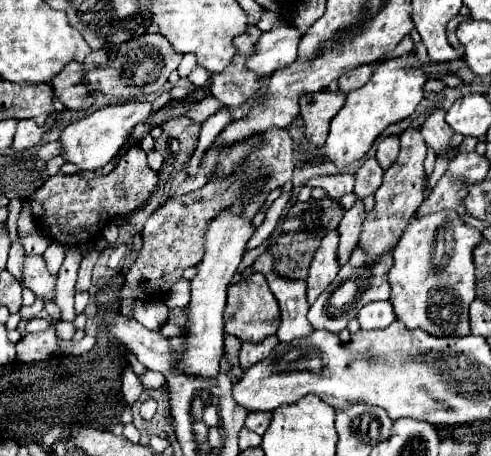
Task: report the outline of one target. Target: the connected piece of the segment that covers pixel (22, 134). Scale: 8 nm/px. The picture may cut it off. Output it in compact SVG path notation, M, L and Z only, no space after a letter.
M18 120L18 130L16 130L16 136L14 136L14 144L12 148L14 150L26 150L26 148L32 148L32 146L38 146L42 136L52 128L54 124L44 124L44 126L38 126L36 122L32 120Z

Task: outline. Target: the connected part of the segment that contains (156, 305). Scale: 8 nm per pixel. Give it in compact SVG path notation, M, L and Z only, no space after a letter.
M136 302L134 304L134 318L152 330L160 330L160 326L166 324L168 312L170 308L162 302Z

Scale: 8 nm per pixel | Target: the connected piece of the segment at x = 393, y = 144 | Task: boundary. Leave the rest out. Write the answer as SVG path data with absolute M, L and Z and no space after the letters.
M388 136L388 138L384 138L384 140L378 144L376 160L378 160L378 164L380 164L382 170L386 170L388 166L392 166L392 162L396 162L398 150L400 150L398 136Z

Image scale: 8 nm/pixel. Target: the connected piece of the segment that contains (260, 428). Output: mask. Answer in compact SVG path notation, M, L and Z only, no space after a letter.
M268 412L268 414L248 414L244 426L246 426L248 430L252 430L252 432L256 432L256 434L262 436L262 434L266 432L270 420L272 420L272 412Z

